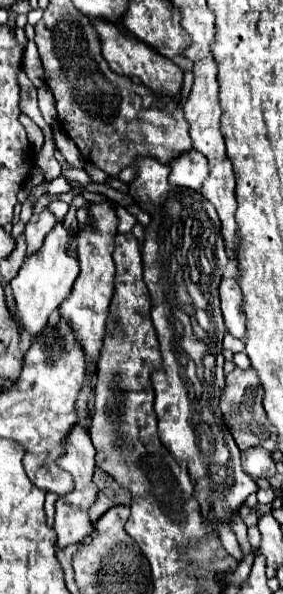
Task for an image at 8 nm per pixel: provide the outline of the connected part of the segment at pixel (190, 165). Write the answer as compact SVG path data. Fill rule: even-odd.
M190 149L182 155L178 155L178 159L170 161L170 183L174 187L190 187L194 191L198 191L208 175L208 163L206 157L202 157L202 153Z

